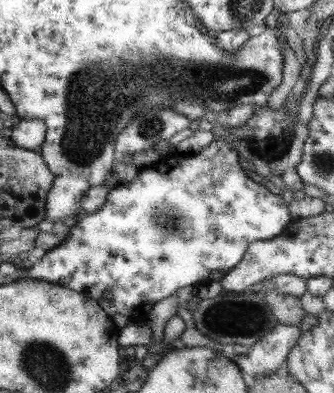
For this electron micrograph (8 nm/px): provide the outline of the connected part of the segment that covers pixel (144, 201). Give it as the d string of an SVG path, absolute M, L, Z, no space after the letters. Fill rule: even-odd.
M267 104L254 105L251 116L243 122L243 126L224 130L222 135L215 134L212 141L199 150L199 152L192 154L179 153L179 156L177 156L177 164L175 164L175 166L167 166L167 164L165 164L165 170L147 170L144 168L143 172L138 171L137 177L131 181L131 183L115 184L109 189L109 193L107 194L101 209L98 209L93 213L87 213L81 219L77 217L76 223L70 228L70 233L66 240L45 253L38 262L28 264L27 269L21 273L21 276L31 280L58 284L62 287L69 288L69 290L80 292L83 296L95 300L108 317L113 316L113 314L121 314L121 316L127 316L131 322L147 321L148 312L156 302L159 302L162 298L167 298L167 296L173 295L177 288L205 284L207 282L206 278L211 270L222 270L225 274L242 259L243 253L250 242L271 240L274 237L279 236L287 224L289 224L289 221L292 218L283 203L283 200L281 200L279 196L271 194L271 192L267 191L264 186L256 184L245 175L245 171L239 164L241 158L237 156L237 151L232 145L226 142L226 139L233 138L233 140L237 140L237 142L241 142L241 144L247 144L254 149L258 149L261 145L271 142L271 138L285 138L285 140L290 142L293 138L291 129L293 129L295 123L295 119L285 120L285 110L282 106L277 109L271 109ZM103 292L109 292L109 294L111 294L111 299L103 299Z

